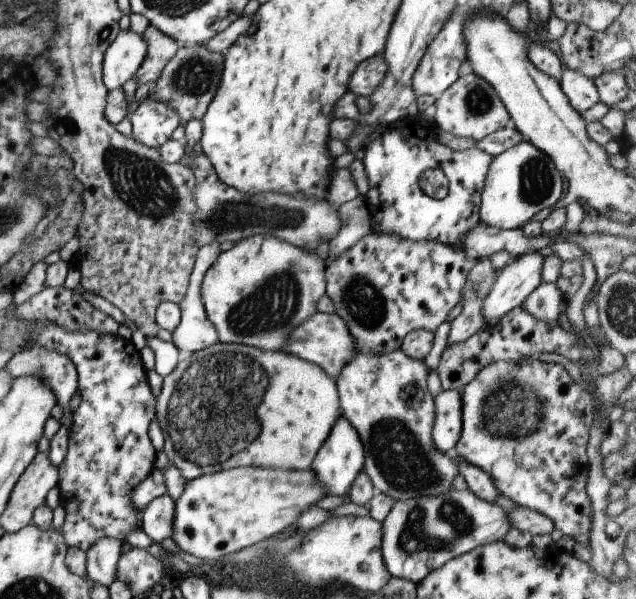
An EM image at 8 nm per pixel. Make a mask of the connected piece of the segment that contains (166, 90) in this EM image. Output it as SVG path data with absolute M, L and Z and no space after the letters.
M204 44L180 45L176 54L168 60L164 70L160 72L157 82L151 85L146 98L154 98L154 100L164 102L166 106L174 108L180 116L180 126L186 126L190 120L202 120L208 105L218 92L222 68L224 68L222 52L210 52L208 48L204 48Z

